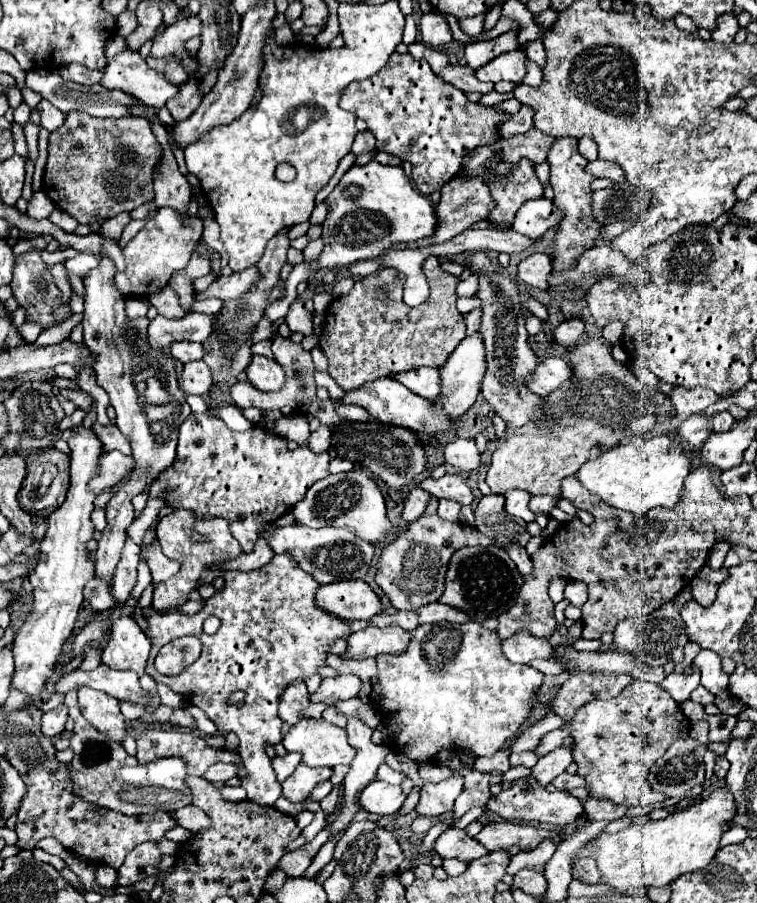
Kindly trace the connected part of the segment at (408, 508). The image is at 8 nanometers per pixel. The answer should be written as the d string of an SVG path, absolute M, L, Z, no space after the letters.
M414 487L404 503L404 511L402 511L402 517L406 521L416 521L416 517L420 513L424 513L426 505L430 501L430 493L426 493L422 487Z

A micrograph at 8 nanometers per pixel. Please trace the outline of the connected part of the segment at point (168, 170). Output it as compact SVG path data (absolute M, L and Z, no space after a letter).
M152 125L152 129L154 129L158 143L162 145L162 163L156 169L156 177L154 177L154 193L156 193L154 203L158 209L170 207L182 217L188 217L188 205L192 201L192 187L176 165L164 125Z

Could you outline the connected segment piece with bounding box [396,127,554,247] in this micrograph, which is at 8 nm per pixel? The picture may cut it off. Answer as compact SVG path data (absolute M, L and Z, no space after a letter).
M528 129L526 133L514 135L510 139L500 137L498 141L490 145L482 145L474 149L474 153L468 153L462 159L462 169L440 189L440 203L436 205L438 213L438 231L424 241L418 241L414 245L396 245L396 247L422 247L422 245L432 245L432 243L444 243L456 237L458 233L470 229L474 223L484 221L490 215L490 209L494 209L494 199L490 195L488 179L492 181L506 181L506 175L518 165L520 159L528 159L532 165L540 165L546 161L550 145L554 145L554 137L544 135L540 129Z

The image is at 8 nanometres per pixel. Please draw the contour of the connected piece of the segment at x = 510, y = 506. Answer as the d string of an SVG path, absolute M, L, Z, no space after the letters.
M508 489L506 493L504 493L504 497L506 497L506 511L510 513L510 515L514 515L514 517L520 517L520 519L524 519L526 523L530 523L530 521L534 521L536 519L536 515L530 511L530 507L528 507L528 501L530 501L530 493L526 493L526 491L520 491L520 489Z

